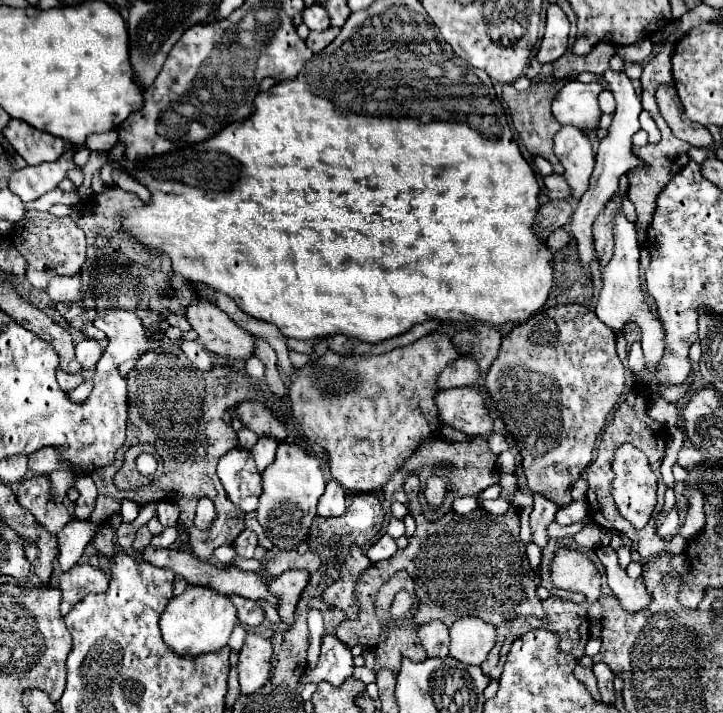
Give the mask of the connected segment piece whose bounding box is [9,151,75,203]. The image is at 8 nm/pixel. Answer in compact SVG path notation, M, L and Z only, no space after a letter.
M65 151L55 163L41 163L37 167L23 167L13 171L9 177L9 189L23 201L35 201L47 191L53 191L65 177L67 171L75 169L73 153Z

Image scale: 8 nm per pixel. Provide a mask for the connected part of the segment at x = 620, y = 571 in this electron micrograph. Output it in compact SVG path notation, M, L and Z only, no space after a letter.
M599 547L599 549L595 549L595 553L597 553L597 557L601 559L601 563L605 567L607 585L611 587L619 605L629 613L637 613L641 609L647 609L653 595L647 591L645 579L643 577L631 579L627 575L627 571L619 565L617 555L611 547Z

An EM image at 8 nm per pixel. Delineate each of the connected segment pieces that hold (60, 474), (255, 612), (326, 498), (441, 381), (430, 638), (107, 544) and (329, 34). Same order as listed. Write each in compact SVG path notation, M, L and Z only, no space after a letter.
M53 471L49 477L51 477L51 487L53 487L55 501L63 501L67 491L75 485L75 475L71 471Z
M231 595L233 599L233 605L237 609L237 617L243 625L247 627L259 627L265 619L265 609L261 607L259 601L251 601L251 599L245 599L245 597L239 597L239 595Z
M329 481L327 483L327 489L323 493L323 497L319 499L319 505L317 505L317 515L319 517L339 517L341 513L345 513L345 489L337 483L337 481Z
M459 357L457 361L453 361L445 367L445 371L437 379L437 385L439 385L439 389L465 387L465 385L473 385L479 379L479 375L481 375L479 367L473 359Z
M431 621L431 623L421 625L417 635L429 657L449 655L449 629L441 621Z
M109 523L101 525L101 529L97 531L97 535L93 537L93 543L97 547L97 551L105 553L107 557L113 557L113 527Z
M329 27L327 31L323 31L323 33L319 33L319 31L311 31L309 33L309 37L307 37L307 47L311 49L311 51L321 51L321 49L325 49L337 35L339 35L339 27Z

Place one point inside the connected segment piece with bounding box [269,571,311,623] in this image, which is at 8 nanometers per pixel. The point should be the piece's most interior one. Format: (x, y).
(288, 586)

